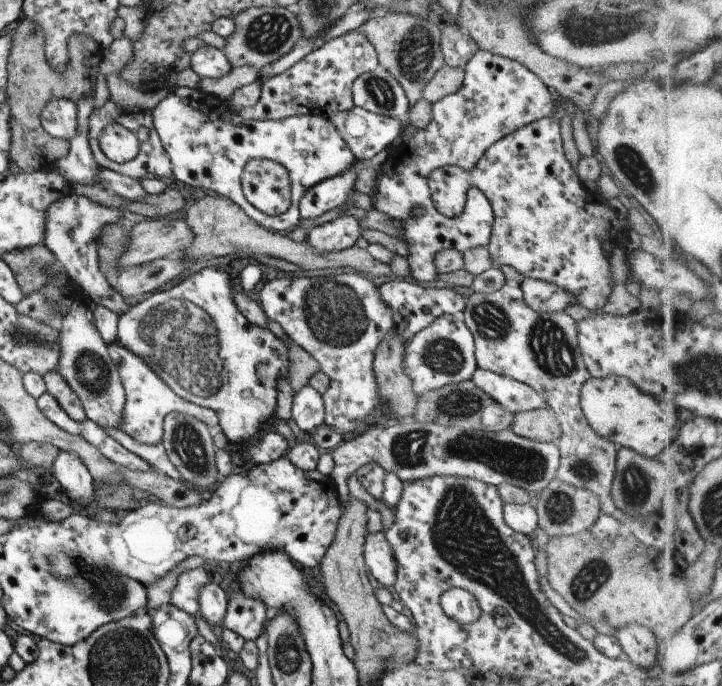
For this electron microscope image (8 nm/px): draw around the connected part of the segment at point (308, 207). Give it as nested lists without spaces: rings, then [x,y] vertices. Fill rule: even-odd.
[[[355,160],[353,166],[341,175],[326,179],[308,189],[299,202],[301,218],[318,218],[324,212],[347,202],[355,186],[357,175],[354,167],[357,162]]]

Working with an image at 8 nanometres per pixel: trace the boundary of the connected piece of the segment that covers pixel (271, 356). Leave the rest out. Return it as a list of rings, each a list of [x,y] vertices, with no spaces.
[[[217,267],[192,274],[165,292],[155,292],[119,316],[116,343],[138,355],[177,394],[216,411],[228,444],[241,449],[254,434],[275,418],[278,379],[289,380],[291,365],[287,344],[267,326],[250,323],[235,305],[229,276]]]

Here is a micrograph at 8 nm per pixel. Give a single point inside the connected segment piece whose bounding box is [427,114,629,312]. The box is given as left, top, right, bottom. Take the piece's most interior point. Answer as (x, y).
(548, 226)

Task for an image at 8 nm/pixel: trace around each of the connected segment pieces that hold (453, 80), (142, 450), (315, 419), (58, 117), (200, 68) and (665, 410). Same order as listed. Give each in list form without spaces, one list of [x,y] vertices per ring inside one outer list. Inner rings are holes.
[[[444,65],[423,88],[422,96],[431,103],[460,90],[465,77],[464,68]]]
[[[103,428],[103,430],[128,451],[148,462],[154,471],[159,471],[174,479],[181,480],[180,472],[178,472],[176,466],[170,462],[162,443],[155,445],[138,442],[119,428]]]
[[[309,384],[305,385],[299,392],[293,393],[291,411],[292,419],[304,432],[310,432],[325,422],[323,396]]]
[[[52,99],[41,112],[41,123],[49,135],[71,141],[78,126],[77,103],[68,99]]]
[[[205,45],[192,56],[191,68],[201,77],[219,79],[233,69],[228,57],[217,48]]]
[[[616,375],[590,377],[582,385],[580,404],[589,425],[602,438],[651,459],[662,454],[668,444],[675,450],[687,418],[680,406],[674,402],[662,402],[652,394],[645,393],[628,378]]]

